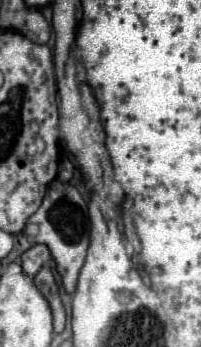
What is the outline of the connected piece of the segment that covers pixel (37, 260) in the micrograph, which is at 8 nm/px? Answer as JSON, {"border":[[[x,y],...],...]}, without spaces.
{"border":[[[33,245],[19,259],[21,259],[23,273],[29,275],[29,277],[33,277],[41,269],[41,265],[51,259],[51,255],[49,255],[49,249],[45,245]]]}

